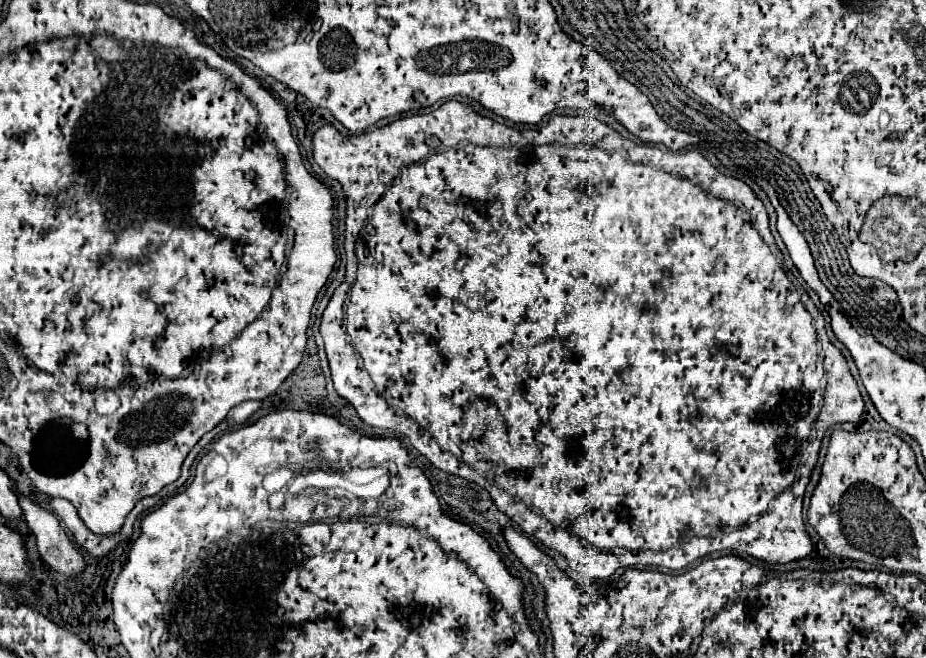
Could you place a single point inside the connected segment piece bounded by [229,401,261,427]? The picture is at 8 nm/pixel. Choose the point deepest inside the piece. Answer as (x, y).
(240, 414)

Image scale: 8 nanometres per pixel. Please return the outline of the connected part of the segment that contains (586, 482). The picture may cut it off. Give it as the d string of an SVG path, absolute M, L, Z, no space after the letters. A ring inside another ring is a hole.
M447 101L447 103L443 103L439 109L427 113L427 115L402 116L398 118L397 121L385 125L385 127L379 127L379 129L373 129L373 131L365 131L365 133L361 133L361 135L341 135L333 125L323 125L323 127L317 129L315 135L313 135L313 159L315 159L315 163L317 163L331 179L337 179L337 181L343 185L345 195L347 195L347 219L345 219L345 225L347 225L347 229L345 229L345 235L347 235L347 239L345 239L347 275L345 275L345 281L335 289L335 293L333 293L333 297L331 297L331 301L329 301L325 313L323 313L323 319L321 319L321 335L323 335L327 359L329 359L329 367L331 367L331 377L333 377L335 391L355 407L357 415L359 415L367 425L373 425L373 427L387 427L387 429L393 429L393 431L399 431L399 433L407 435L409 441L411 441L411 445L413 445L421 455L425 455L437 469L447 471L447 473L453 473L453 475L459 475L459 477L463 477L463 479L467 479L467 481L471 481L471 483L477 483L477 485L485 487L485 489L491 493L491 497L493 497L493 501L497 503L497 507L499 507L503 513L507 513L515 523L519 523L519 527L521 527L527 535L539 539L545 547L549 547L549 549L561 553L561 555L567 559L571 571L577 571L577 573L587 575L587 577L591 577L591 579L607 579L609 575L613 575L615 569L619 569L619 567L635 567L635 565L657 565L657 567L681 569L681 567L693 563L695 559L699 559L699 557L703 557L703 555L725 551L725 549L745 551L747 555L751 555L751 557L755 557L755 559L759 559L759 561L767 561L767 563L789 563L789 561L795 561L795 559L803 559L805 555L811 553L813 545L811 545L809 535L805 533L805 525L803 525L803 517L801 517L801 505L803 505L806 487L817 462L823 436L828 428L837 423L845 423L845 421L849 421L849 423L859 423L859 417L861 417L861 413L865 411L865 403L863 403L861 391L859 391L859 387L857 387L857 383L855 383L855 379L853 379L853 375L851 375L851 371L849 371L849 367L847 367L847 359L843 357L843 353L841 353L841 351L829 341L829 337L827 337L825 320L822 312L816 309L811 300L809 300L806 305L801 303L801 297L799 297L795 285L789 281L789 277L785 275L783 267L777 263L777 259L781 261L783 255L781 255L781 251L777 249L777 245L775 245L775 241L773 241L773 235L771 235L771 231L769 231L767 211L765 211L761 199L753 193L751 187L747 187L743 181L739 181L739 179L735 179L735 177L727 177L727 175L719 173L719 171L717 171L701 153L697 153L695 149L689 149L689 151L673 153L673 155L671 155L671 153L661 151L659 147L651 147L651 145L641 145L639 143L636 144L629 139L623 139L611 125L607 125L607 123L595 119L595 117L555 115L555 117L551 117L549 123L543 125L543 127L525 129L525 131L515 131L513 127L507 127L507 125L503 125L503 123L497 123L497 121L493 121L493 119L487 119L487 117L477 115L469 105L463 105L463 103L459 103L459 101ZM427 137L439 139L439 149L451 149L451 147L455 147L455 145L461 143L461 141L465 141L465 143L475 143L475 145L493 145L493 147L475 147L475 145L467 145L467 147L461 147L461 149L445 151L445 153L433 153L435 147L427 145L427 141L425 141ZM719 191L723 191L723 195L727 195L727 199L731 199L731 203L729 203L729 201L723 201L723 199L717 199ZM359 231L363 231L363 233L361 233L361 243L359 243L359 247L357 247L356 256L355 239L359 239ZM347 287L351 287L351 303L349 303L349 307L347 307L346 311L346 309L343 308L343 303L347 301ZM787 487L791 489L791 491L789 491L791 499L783 499L783 501L781 501L781 497L785 497L783 491L787 491ZM597 547L603 547L603 549L611 549L611 547L631 547L631 549L639 549L639 547L643 547L643 549L639 549L639 551L627 551L627 549L603 551L603 549L597 549Z

